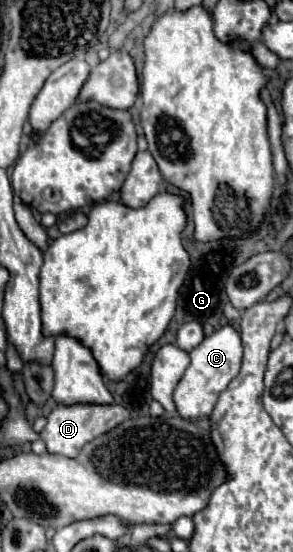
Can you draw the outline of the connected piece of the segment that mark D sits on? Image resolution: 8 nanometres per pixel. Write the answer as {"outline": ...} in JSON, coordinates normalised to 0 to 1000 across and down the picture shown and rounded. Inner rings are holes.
{"outline":[[[253,730],[253,734],[191,734],[177,748],[164,752],[164,766],[137,784],[137,795],[150,795],[157,813],[191,824],[218,828],[259,828],[273,813],[307,803],[307,795],[328,795],[334,788],[355,788],[362,781],[389,777],[403,766],[444,759],[444,745],[423,734],[375,730],[375,734],[321,734],[321,730]]]}

